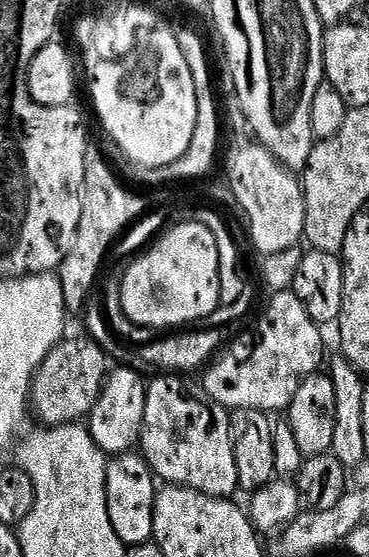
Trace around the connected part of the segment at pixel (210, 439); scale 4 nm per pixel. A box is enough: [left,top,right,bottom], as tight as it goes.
[141,377,237,495]

